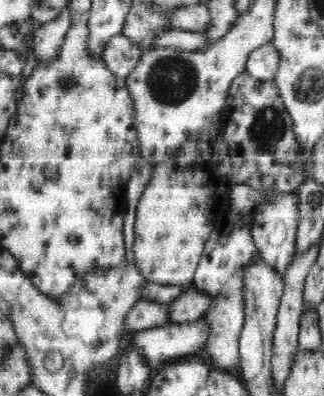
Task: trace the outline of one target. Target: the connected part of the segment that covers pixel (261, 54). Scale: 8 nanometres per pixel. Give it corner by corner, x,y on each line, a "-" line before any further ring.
268,43
253,50
248,56
246,70
254,81
273,82
278,72
281,55

